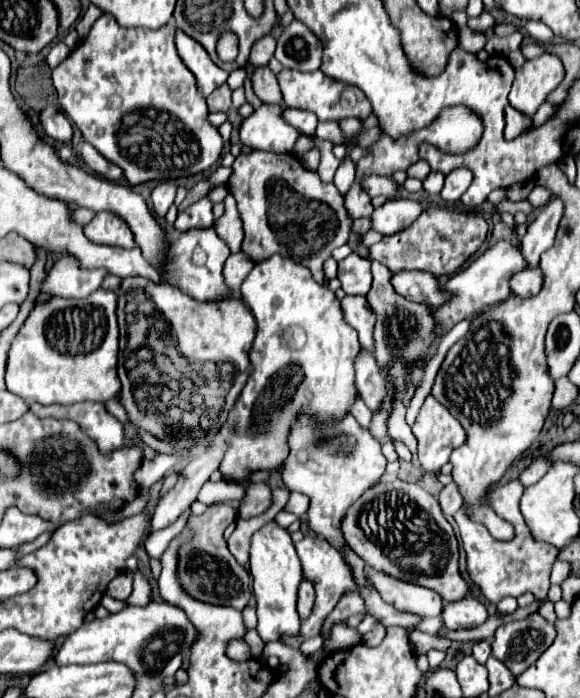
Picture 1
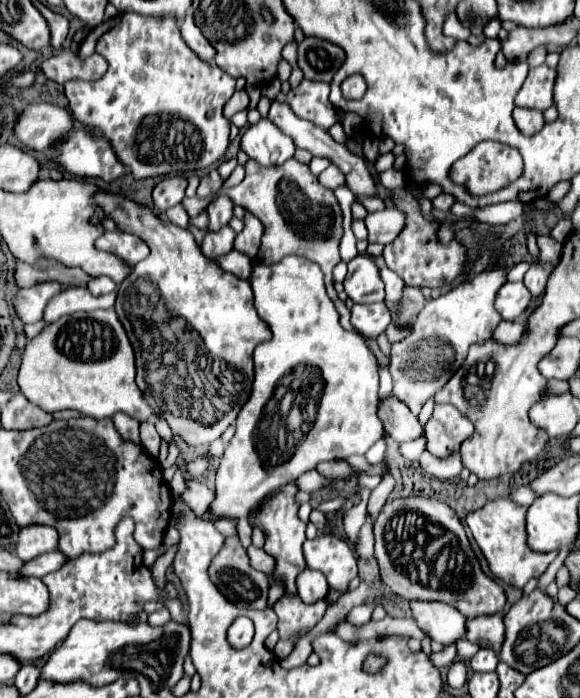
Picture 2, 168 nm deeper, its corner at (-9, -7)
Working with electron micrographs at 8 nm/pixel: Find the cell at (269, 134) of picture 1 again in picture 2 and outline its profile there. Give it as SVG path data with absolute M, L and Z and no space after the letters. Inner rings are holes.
M263 118L247 128L241 138L241 150L263 166L279 166L293 156L295 144L273 122Z

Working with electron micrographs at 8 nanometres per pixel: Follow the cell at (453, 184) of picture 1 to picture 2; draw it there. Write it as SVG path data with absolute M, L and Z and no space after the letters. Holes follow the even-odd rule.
M439 194L437 198L433 198L433 200L431 200L433 208L435 208L435 210L439 210L441 214L449 212L449 208L451 208L451 204L453 204L453 202L455 202L455 200L453 200L453 198L449 198L449 194Z

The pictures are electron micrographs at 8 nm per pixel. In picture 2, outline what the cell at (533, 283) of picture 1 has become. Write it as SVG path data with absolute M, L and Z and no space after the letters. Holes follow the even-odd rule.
M505 282L495 298L495 310L501 314L503 320L515 320L519 318L527 306L529 306L531 294L527 294L527 288L523 282Z

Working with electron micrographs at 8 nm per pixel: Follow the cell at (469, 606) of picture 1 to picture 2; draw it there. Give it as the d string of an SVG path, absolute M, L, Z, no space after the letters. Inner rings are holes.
M501 614L493 616L479 616L467 622L467 640L479 644L481 648L491 648L499 654L501 644L505 640L505 624Z

